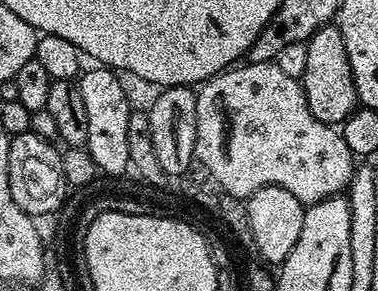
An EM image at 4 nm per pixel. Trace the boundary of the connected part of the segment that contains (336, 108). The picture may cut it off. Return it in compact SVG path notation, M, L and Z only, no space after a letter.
M329 25L318 29L306 44L306 69L302 86L310 113L323 123L343 124L357 110L358 100L354 89L354 77L350 73L350 61L346 57L346 45L342 41L339 26Z

